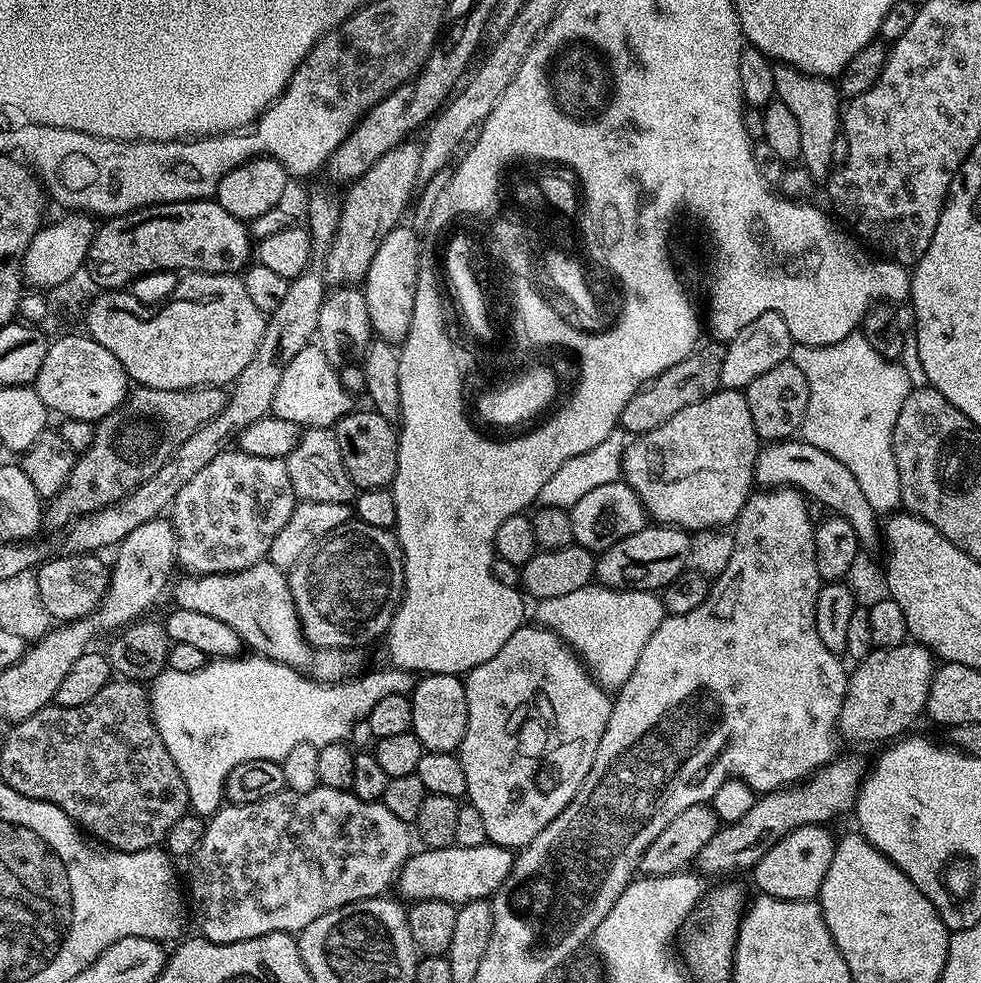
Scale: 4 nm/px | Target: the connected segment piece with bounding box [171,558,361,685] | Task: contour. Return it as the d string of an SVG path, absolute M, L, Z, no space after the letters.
M265 558L254 566L246 566L246 570L237 572L206 574L205 576L184 574L181 577L180 581L179 579L175 581L176 589L174 589L175 584L171 589L172 596L176 599L175 607L182 610L198 610L198 614L206 614L210 618L218 618L218 622L226 622L226 626L230 626L230 630L234 630L234 634L238 634L247 647L248 644L252 647L249 649L255 655L290 666L295 672L300 672L308 679L319 680L321 684L327 685L343 682L361 671L359 651L343 648L314 648L308 643L300 628L300 619L296 616L296 607L290 594L285 569L274 566L271 560Z

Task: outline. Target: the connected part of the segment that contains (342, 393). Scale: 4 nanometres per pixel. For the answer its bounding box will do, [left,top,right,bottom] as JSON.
[271,343,353,429]

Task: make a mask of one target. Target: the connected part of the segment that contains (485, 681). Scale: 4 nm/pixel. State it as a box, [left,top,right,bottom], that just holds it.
[458,626,613,850]

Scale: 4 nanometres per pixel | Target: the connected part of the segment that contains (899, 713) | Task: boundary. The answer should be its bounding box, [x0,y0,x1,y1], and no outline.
[838,642,934,740]

